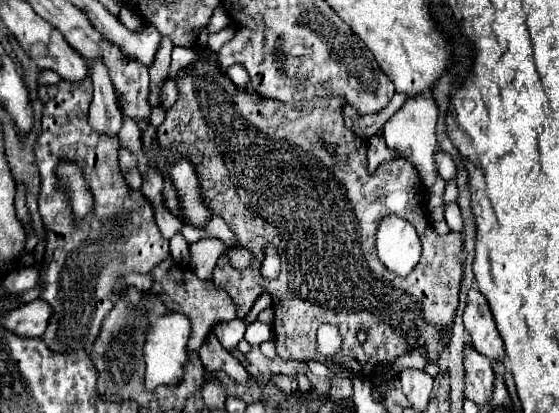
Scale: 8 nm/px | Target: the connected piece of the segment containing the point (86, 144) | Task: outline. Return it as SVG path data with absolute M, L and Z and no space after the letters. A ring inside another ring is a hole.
M85 80L83 84L73 82L57 82L47 86L49 100L43 108L41 118L41 134L35 142L35 160L37 168L41 172L41 194L39 194L39 212L47 230L47 250L45 250L45 270L41 272L41 298L53 306L53 318L49 322L45 336L47 346L53 352L71 352L77 348L91 348L95 338L99 336L101 322L113 308L113 294L115 294L115 282L123 278L129 272L149 272L153 266L157 266L161 260L169 258L169 242L161 236L157 224L155 224L155 212L153 204L143 196L141 190L135 190L127 186L125 178L119 172L117 164L117 150L119 150L119 138L109 134L97 134L87 122L89 114L89 102L93 98L93 84L91 80ZM71 162L77 164L83 172L83 178L93 194L93 210L83 220L75 220L67 192L61 190L61 182L57 178L57 164Z

